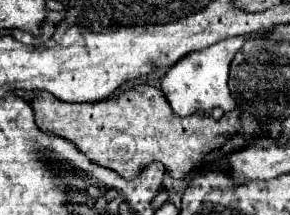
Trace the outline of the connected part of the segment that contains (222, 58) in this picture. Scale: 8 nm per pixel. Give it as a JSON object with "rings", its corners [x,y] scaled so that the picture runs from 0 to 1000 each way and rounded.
{"rings":[[[834,172],[766,181],[745,209],[724,209],[697,237],[648,247],[607,302],[586,312],[586,330],[559,367],[559,423],[566,423],[572,460],[586,470],[607,535],[710,526],[710,516],[731,516],[738,498],[793,516],[814,498],[814,479],[793,442],[793,414],[786,414],[786,330],[793,330],[800,265],[821,237],[821,219],[834,219],[834,200],[841,200]]]}

